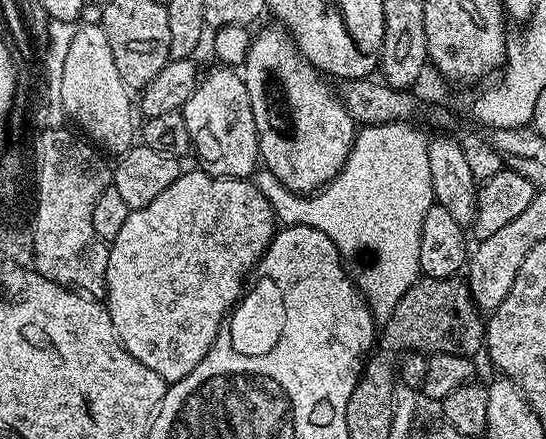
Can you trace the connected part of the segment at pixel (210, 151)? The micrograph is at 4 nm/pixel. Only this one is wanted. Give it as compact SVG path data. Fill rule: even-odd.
M216 66L212 73L201 79L200 85L190 94L182 109L186 118L186 130L190 130L190 142L194 156L200 159L199 167L209 176L223 180L246 180L257 171L261 163L258 146L258 130L254 126L254 106L250 106L250 94L244 85L244 77L235 68Z

